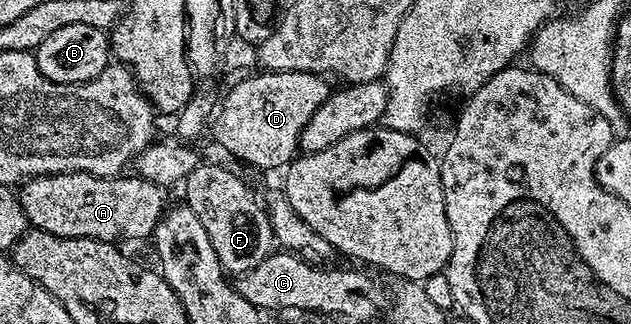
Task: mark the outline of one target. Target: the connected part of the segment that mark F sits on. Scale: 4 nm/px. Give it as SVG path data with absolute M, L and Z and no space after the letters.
M196 164L194 171L185 178L187 197L185 204L201 219L201 227L217 251L223 272L238 275L253 271L273 251L275 236L266 208L255 198L255 193L234 173L223 165Z

